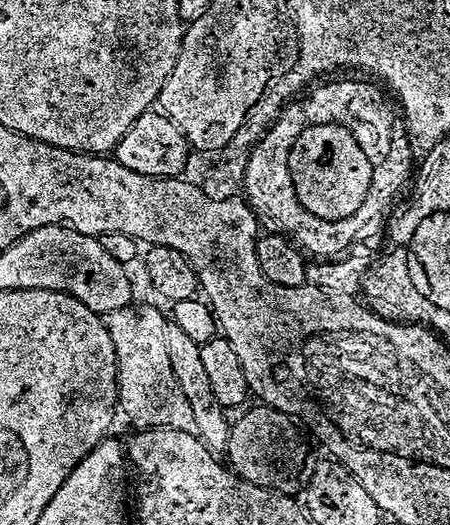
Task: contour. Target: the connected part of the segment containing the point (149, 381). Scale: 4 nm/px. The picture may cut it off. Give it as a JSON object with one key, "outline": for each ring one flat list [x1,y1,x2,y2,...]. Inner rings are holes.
{"outline":[[131,304,108,312,104,321,118,365,117,409,121,417,123,414,134,425,135,431,150,430,154,426,183,429,188,422,188,411,184,392,180,392,164,352,163,311,161,314,154,306]]}

